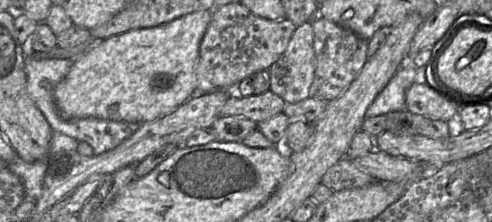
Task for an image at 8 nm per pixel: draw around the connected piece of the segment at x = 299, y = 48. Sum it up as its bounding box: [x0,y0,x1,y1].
[269,22,316,103]

